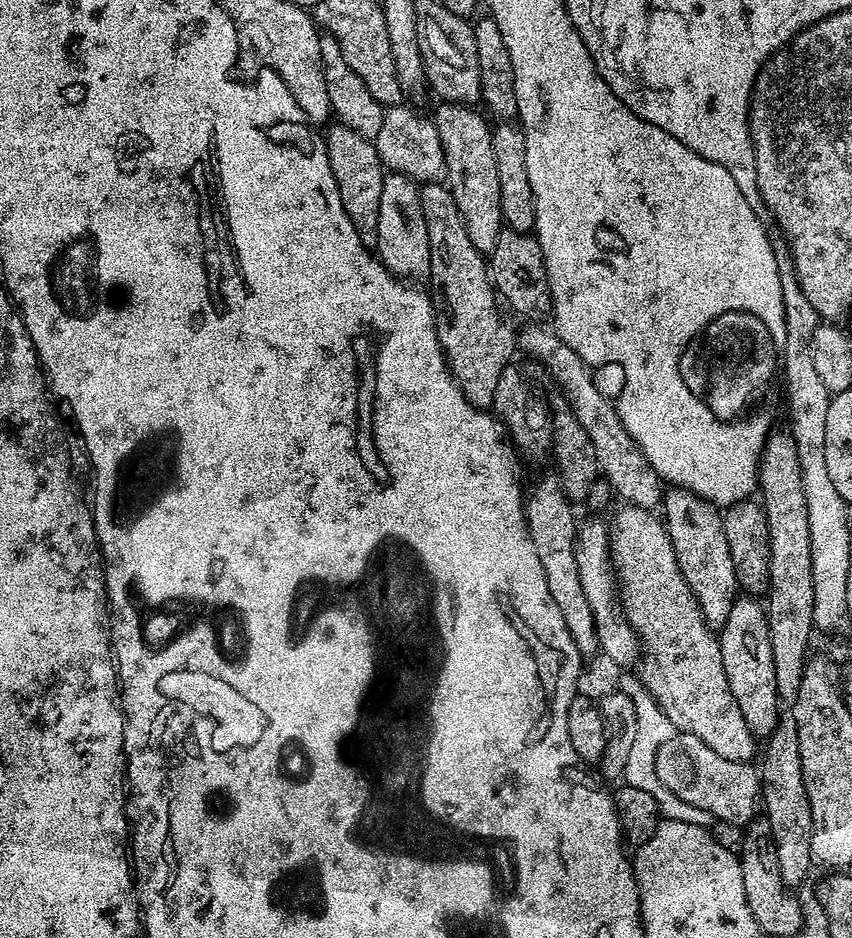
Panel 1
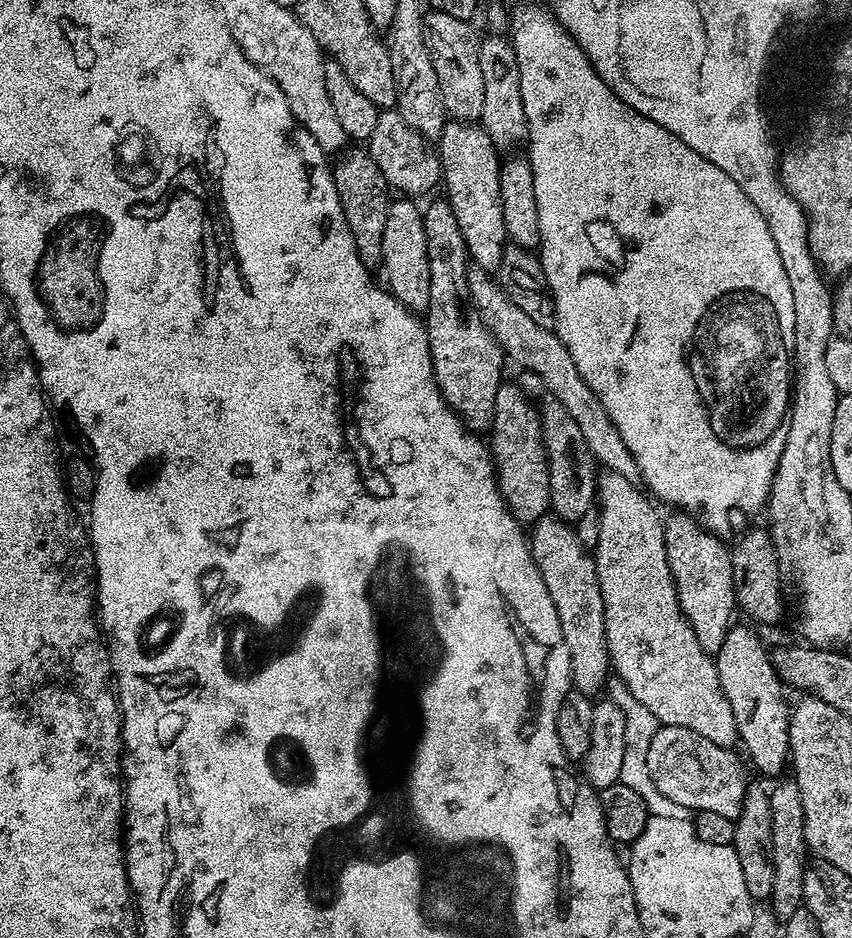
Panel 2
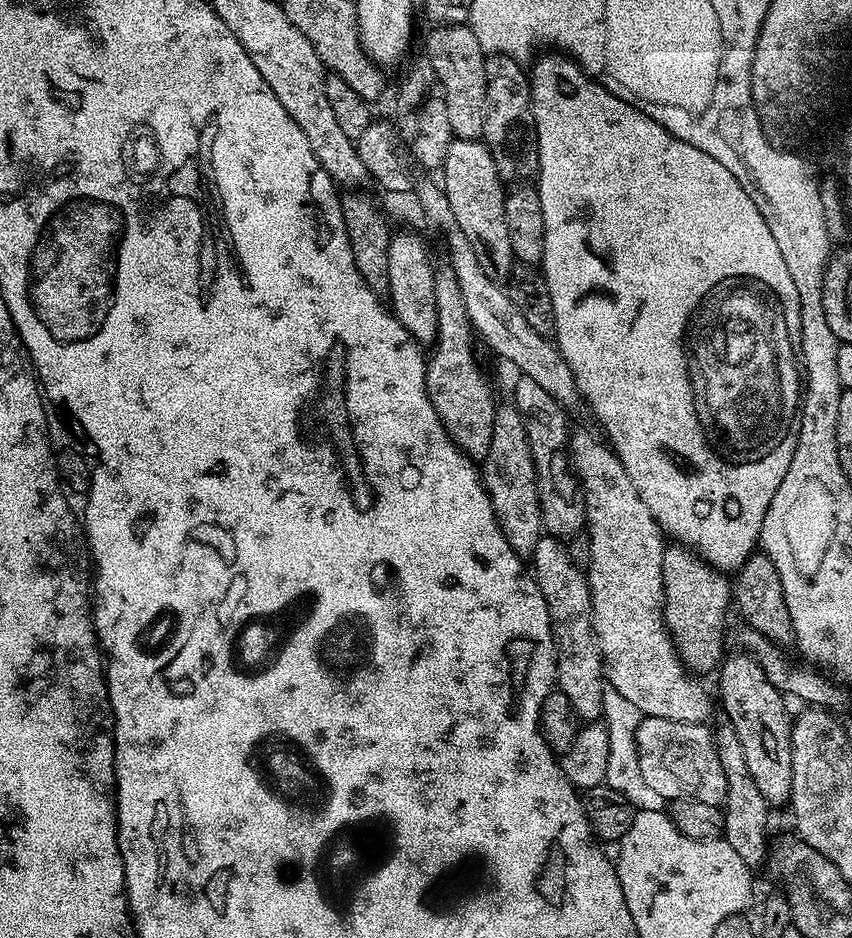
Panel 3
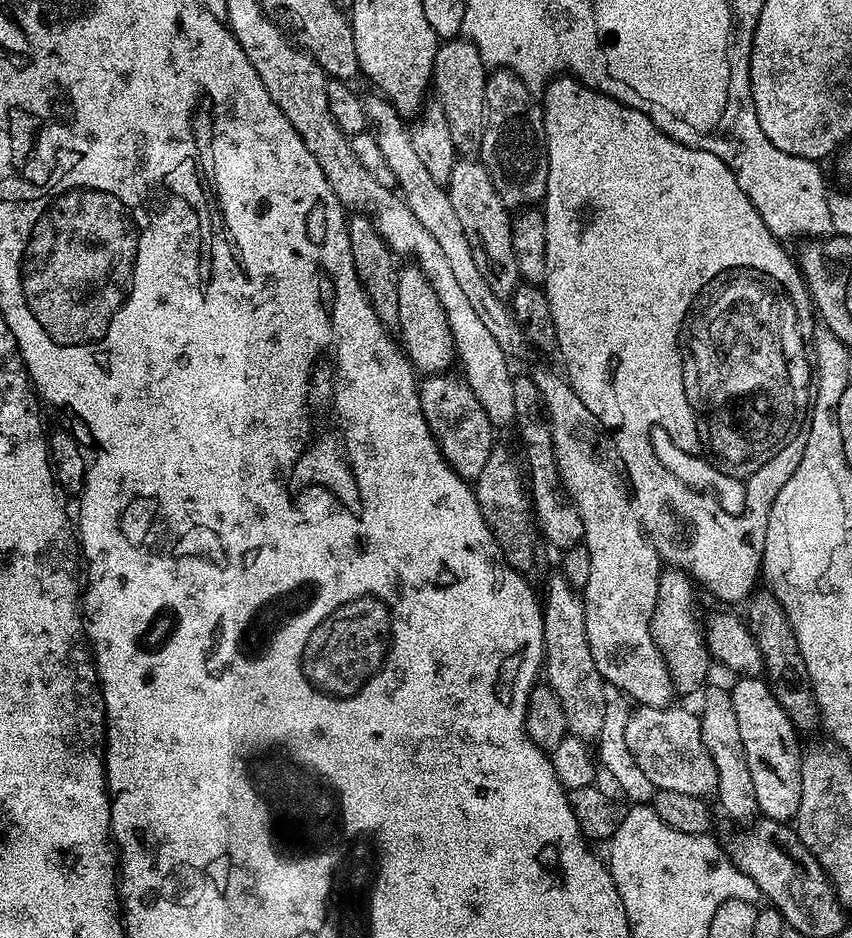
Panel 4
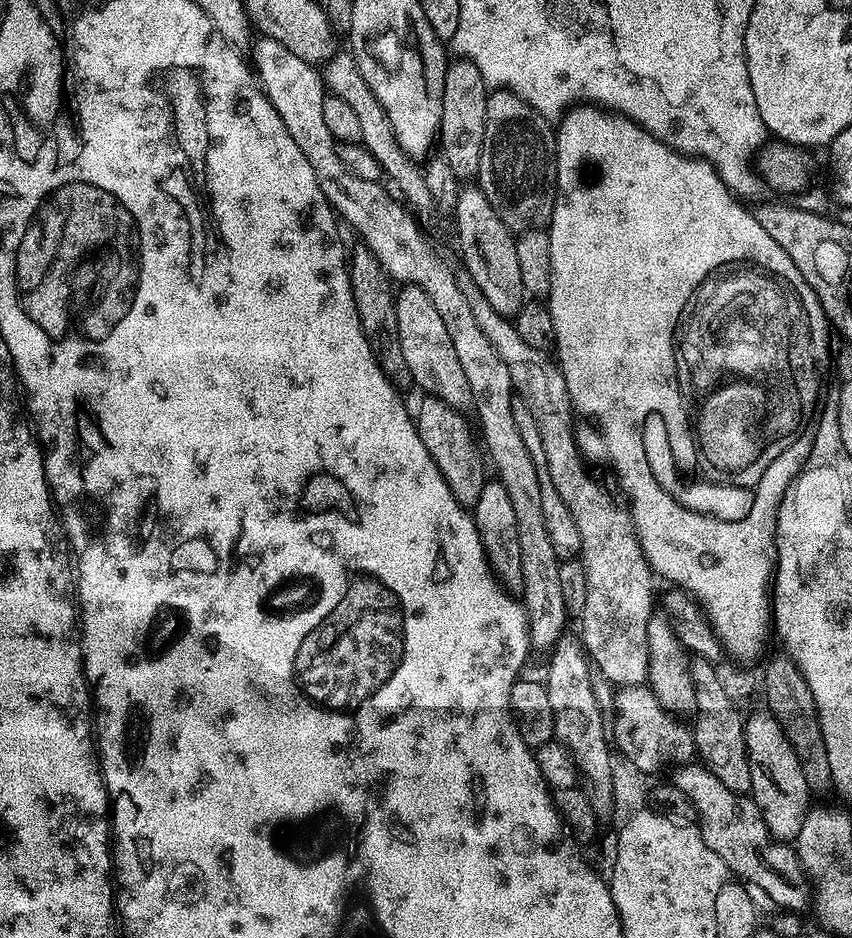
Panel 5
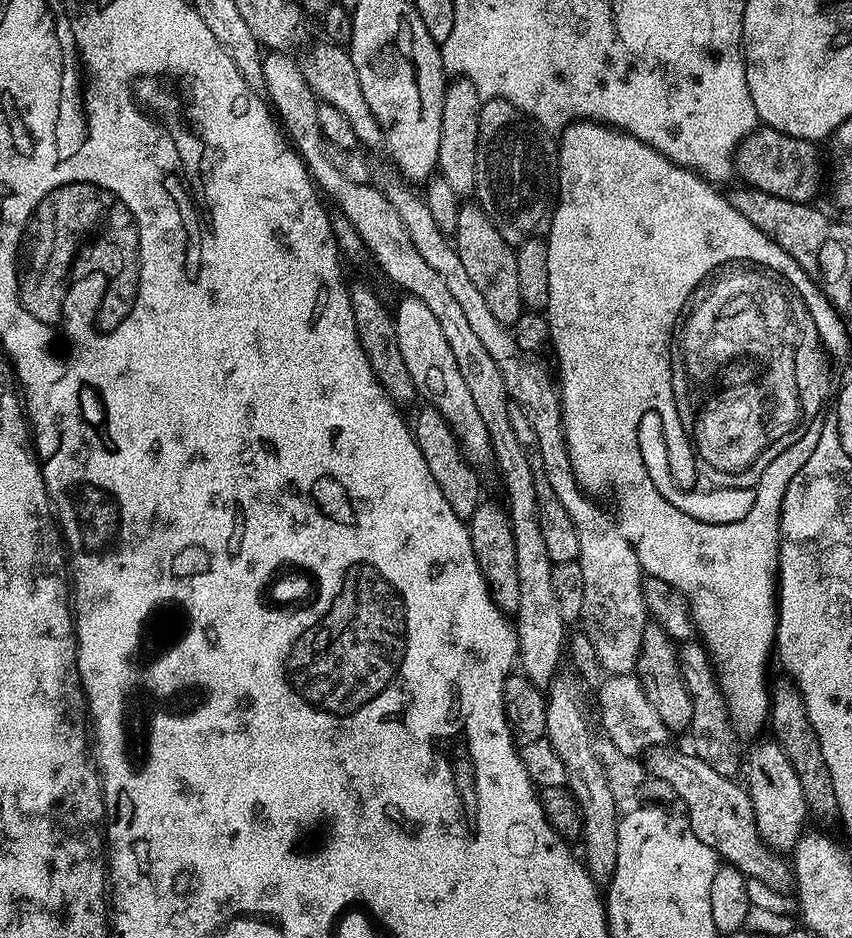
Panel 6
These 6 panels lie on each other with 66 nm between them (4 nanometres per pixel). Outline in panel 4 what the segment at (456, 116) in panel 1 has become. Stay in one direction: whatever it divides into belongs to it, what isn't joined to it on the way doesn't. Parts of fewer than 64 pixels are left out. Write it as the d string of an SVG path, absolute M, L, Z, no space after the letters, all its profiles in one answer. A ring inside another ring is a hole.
M457 159L454 170L450 170L446 187L450 202L458 214L458 222L462 222L462 231L466 233L466 242L470 244L470 254L474 254L474 263L478 266L482 279L499 300L507 301L522 282L514 254L514 242L510 238L510 209L504 205L502 198L498 198L498 192L490 182L490 174L479 159Z

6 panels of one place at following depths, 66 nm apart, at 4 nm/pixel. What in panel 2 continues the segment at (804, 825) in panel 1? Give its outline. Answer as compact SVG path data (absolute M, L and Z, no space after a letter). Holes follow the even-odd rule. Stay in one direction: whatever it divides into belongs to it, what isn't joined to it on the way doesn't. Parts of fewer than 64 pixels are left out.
M780 778L768 792L768 801L772 811L772 861L774 862L774 886L770 897L772 912L786 922L801 911L804 903L804 870L806 861L804 855L809 855L810 849L804 841L804 815L802 814L802 796L795 779Z

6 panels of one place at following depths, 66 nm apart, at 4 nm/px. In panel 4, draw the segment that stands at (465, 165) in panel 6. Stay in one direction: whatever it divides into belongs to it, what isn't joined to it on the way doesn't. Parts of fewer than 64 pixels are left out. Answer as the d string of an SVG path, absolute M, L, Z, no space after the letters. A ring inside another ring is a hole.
M446 40L437 47L432 84L442 110L446 112L446 123L450 126L450 142L454 142L457 153L464 158L475 157L482 146L488 74L489 69L470 40Z

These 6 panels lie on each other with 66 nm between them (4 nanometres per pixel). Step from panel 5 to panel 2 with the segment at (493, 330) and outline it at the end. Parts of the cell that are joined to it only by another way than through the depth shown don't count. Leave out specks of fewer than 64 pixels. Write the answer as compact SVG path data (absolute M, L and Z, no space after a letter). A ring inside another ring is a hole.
M607 470L601 471L596 481L600 525L594 559L604 603L604 642L608 647L611 671L661 725L694 730L711 744L731 749L732 743L735 745L738 740L734 712L722 694L715 659L699 644L690 622L680 609L679 594L667 562L666 542L663 541L665 521L656 513L657 505L632 484L635 483L629 477Z

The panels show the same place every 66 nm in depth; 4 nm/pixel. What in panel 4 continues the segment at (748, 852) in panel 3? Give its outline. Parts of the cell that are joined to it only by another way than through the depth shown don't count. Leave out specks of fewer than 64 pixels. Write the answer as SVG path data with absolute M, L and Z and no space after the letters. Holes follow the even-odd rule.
M710 688L703 693L704 705L698 708L702 746L706 746L706 754L710 762L714 762L714 770L718 770L715 791L720 795L721 808L734 823L748 826L757 819L760 807L758 798L754 798L754 782L750 778L750 766L746 763L746 749L742 746L742 733L738 730L732 694L725 689L723 692L720 688Z

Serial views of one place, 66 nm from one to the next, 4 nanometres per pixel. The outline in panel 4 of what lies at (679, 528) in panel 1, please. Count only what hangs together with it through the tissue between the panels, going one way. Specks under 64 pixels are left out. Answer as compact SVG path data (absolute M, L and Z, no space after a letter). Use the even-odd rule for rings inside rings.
M667 567L659 578L658 598L655 599L654 614L651 616L651 636L668 663L673 677L688 684L690 693L697 694L705 687L705 680L712 659L705 645L703 625L696 610L695 581L683 569Z

